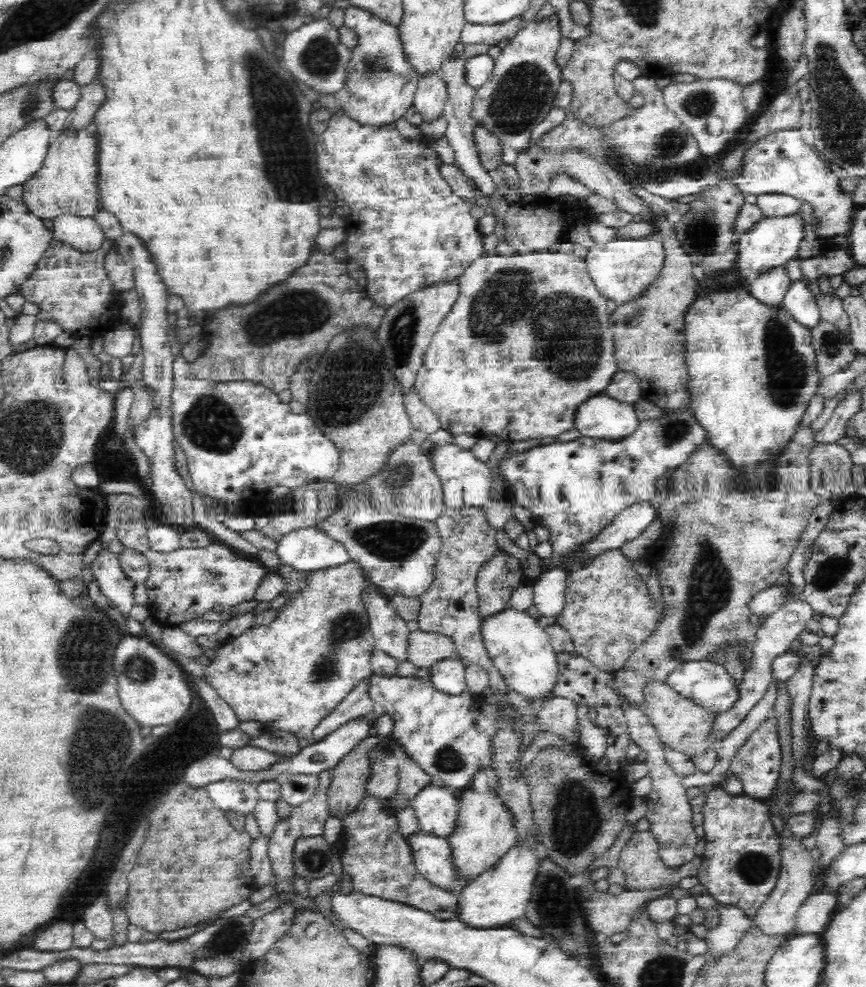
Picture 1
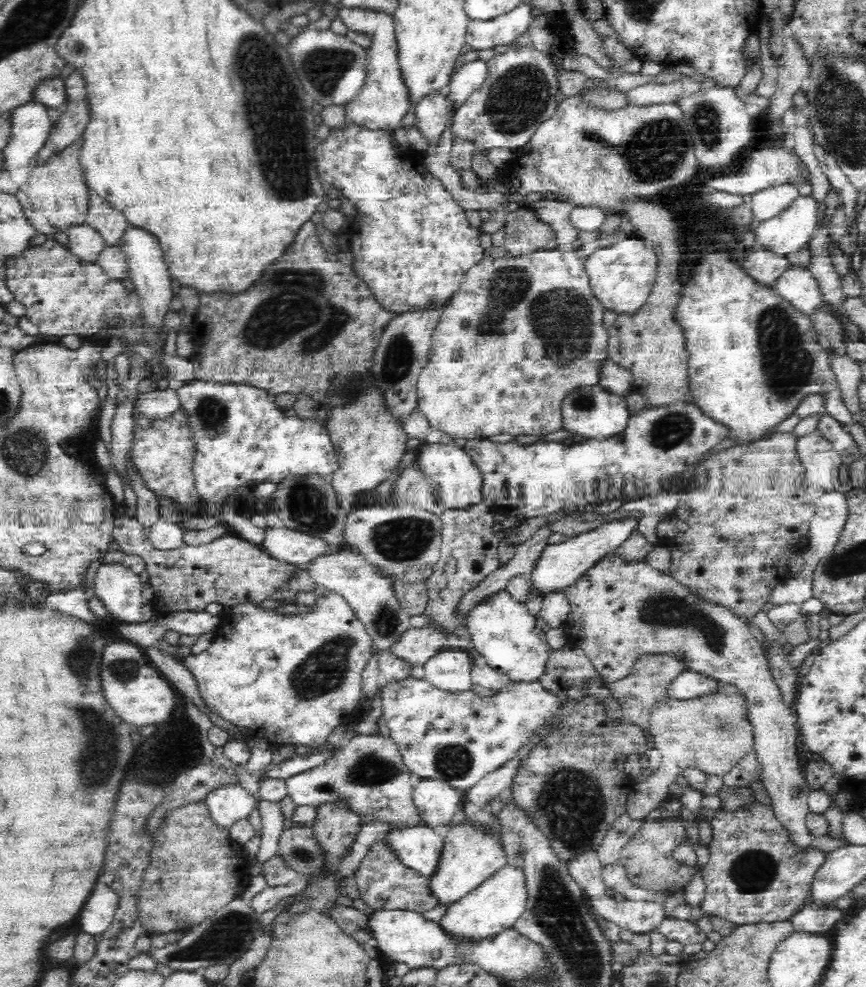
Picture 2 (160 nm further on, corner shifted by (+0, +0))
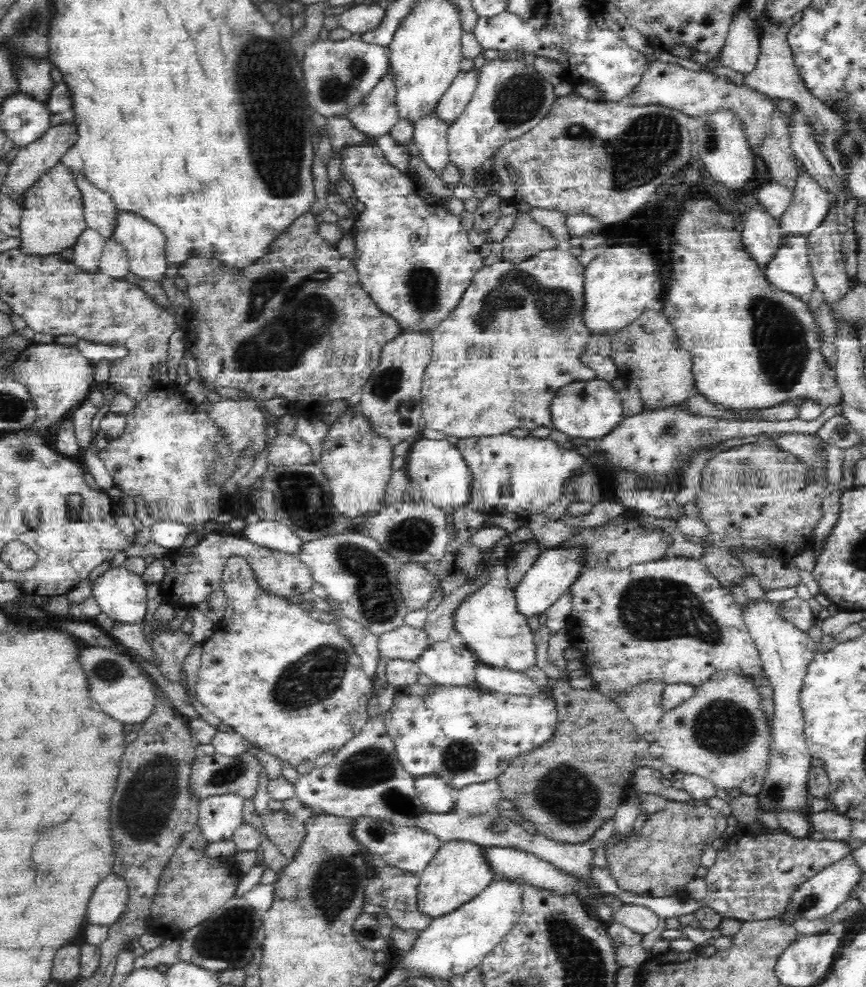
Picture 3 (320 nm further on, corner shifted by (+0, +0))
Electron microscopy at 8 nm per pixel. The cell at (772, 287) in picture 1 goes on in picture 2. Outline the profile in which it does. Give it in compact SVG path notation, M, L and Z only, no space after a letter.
M750 251L745 256L743 269L746 275L760 287L774 288L778 280L791 268L786 257L772 253Z

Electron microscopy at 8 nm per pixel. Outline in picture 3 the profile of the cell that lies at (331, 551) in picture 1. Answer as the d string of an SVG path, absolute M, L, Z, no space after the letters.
M260 520L247 524L239 533L261 547L298 557L303 540L280 521Z

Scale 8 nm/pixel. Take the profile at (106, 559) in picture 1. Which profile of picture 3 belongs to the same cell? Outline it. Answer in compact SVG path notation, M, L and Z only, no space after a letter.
M122 564L107 570L93 582L92 597L96 599L101 612L110 620L119 624L136 624L136 622L142 622L148 612L145 583L141 575L134 574Z

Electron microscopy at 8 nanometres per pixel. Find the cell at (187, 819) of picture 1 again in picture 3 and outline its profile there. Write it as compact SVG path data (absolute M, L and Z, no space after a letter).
M196 824L175 846L175 851L160 873L158 888L150 901L147 932L163 939L180 938L188 929L212 916L226 900L236 894L243 876L237 861L223 857L210 858L206 854L209 842L204 836L201 826Z

